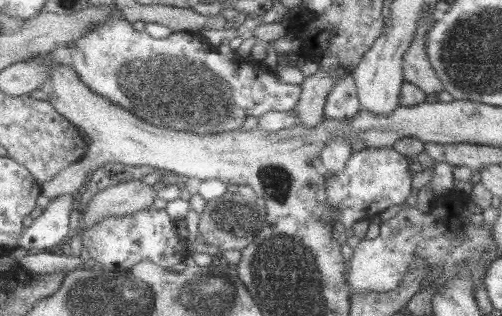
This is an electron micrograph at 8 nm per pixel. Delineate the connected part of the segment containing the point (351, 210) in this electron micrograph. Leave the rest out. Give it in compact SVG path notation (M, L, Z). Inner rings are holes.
M373 146L353 151L339 175L327 175L331 212L339 210L339 215L335 215L336 222L341 222L350 232L357 220L371 220L381 216L390 206L403 204L411 196L413 182L410 163L409 157L397 152L394 147Z

